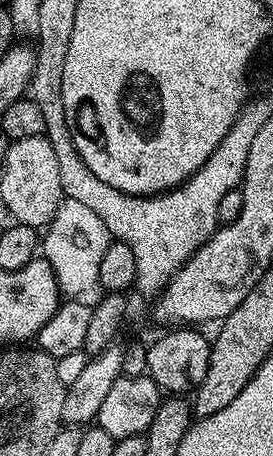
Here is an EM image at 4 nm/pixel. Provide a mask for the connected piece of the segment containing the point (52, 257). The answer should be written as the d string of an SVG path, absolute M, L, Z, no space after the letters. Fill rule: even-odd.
M64 198L57 208L53 220L41 234L41 257L53 268L53 276L63 296L83 296L86 290L96 289L101 260L105 257L105 248L113 241L109 228L105 228L101 216L93 208L81 204L81 200Z

